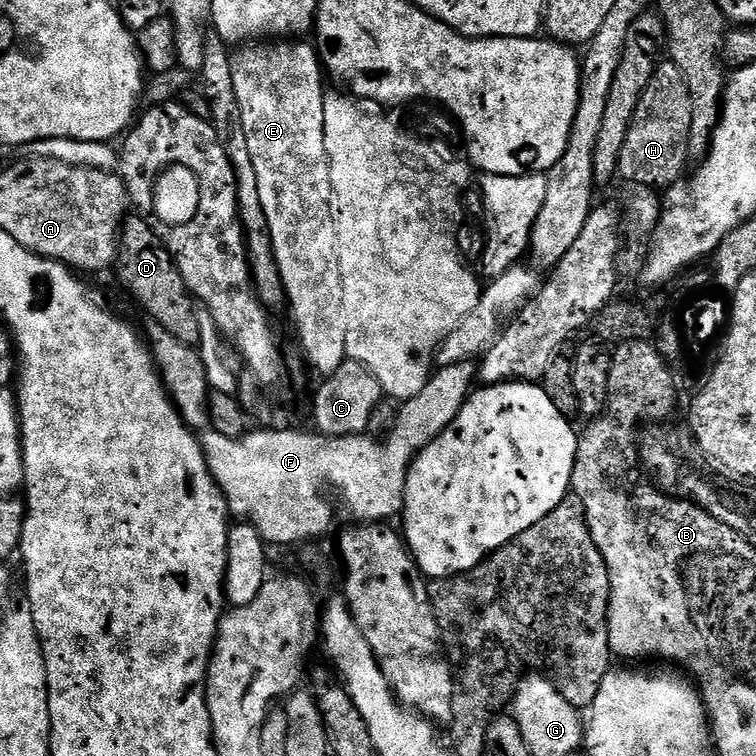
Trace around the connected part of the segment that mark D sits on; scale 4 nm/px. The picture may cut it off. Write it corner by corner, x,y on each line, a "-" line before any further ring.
129,217
121,229
120,252
117,256
116,271
123,286
146,310
146,316
165,327
174,338
181,339
187,345
197,347
201,340
201,331
196,314
197,305
185,280
181,276
179,265
173,262
163,237
157,235
143,217

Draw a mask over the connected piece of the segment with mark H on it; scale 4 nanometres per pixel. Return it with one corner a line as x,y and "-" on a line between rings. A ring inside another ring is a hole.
671,62
657,64
620,151
619,175
624,175
629,185
653,190
667,190
681,183
685,179
684,167
688,164
688,147
692,144
692,124
692,99
682,70

